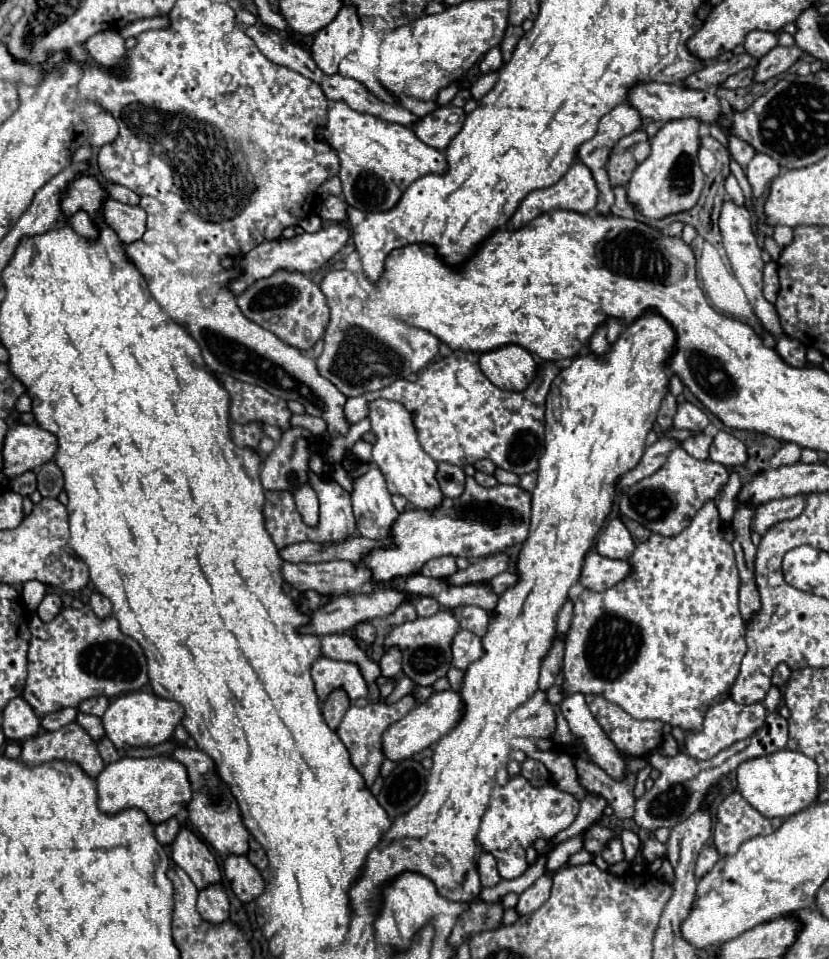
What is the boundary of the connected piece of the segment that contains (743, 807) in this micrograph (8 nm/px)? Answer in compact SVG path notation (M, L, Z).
M731 793L719 805L713 841L715 841L717 851L723 857L735 855L741 843L757 835L769 835L779 825L781 825L781 819L763 817L739 793Z

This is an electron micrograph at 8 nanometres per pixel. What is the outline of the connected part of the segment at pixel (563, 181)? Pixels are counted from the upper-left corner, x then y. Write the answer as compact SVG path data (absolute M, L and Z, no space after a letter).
M575 161L569 171L559 179L559 183L547 187L547 189L539 189L539 191L533 191L529 193L523 203L519 205L519 209L515 211L515 215L511 217L511 227L513 229L521 229L525 227L529 221L533 221L535 217L539 217L541 213L547 213L547 211L553 211L553 209L569 209L569 211L577 211L577 213L589 213L597 203L597 187L595 187L595 181L591 177L591 171Z

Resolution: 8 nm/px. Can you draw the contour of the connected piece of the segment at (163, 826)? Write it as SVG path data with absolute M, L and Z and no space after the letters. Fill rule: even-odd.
M173 817L169 821L163 821L159 825L155 825L155 837L161 845L171 845L175 835L179 833L179 821Z

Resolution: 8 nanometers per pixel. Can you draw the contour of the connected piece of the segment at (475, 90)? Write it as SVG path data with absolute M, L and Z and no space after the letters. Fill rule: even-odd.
M481 75L481 79L475 85L471 85L471 97L479 101L493 85L495 85L495 79L483 79L483 75Z

